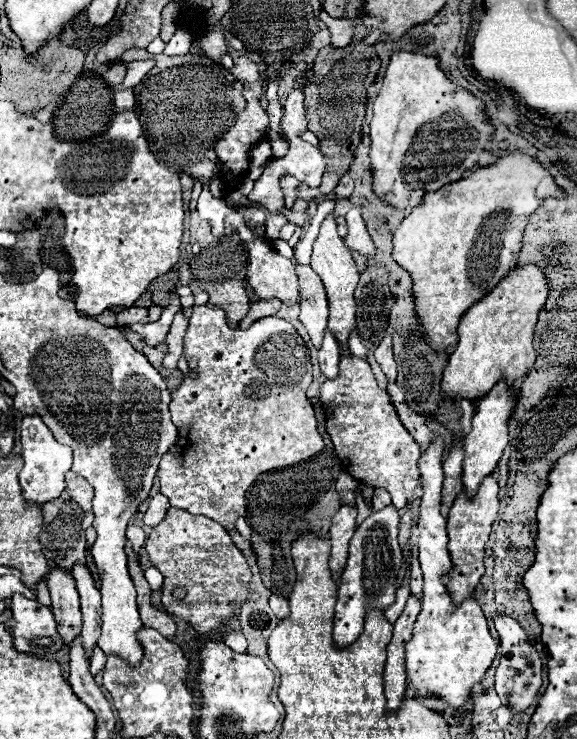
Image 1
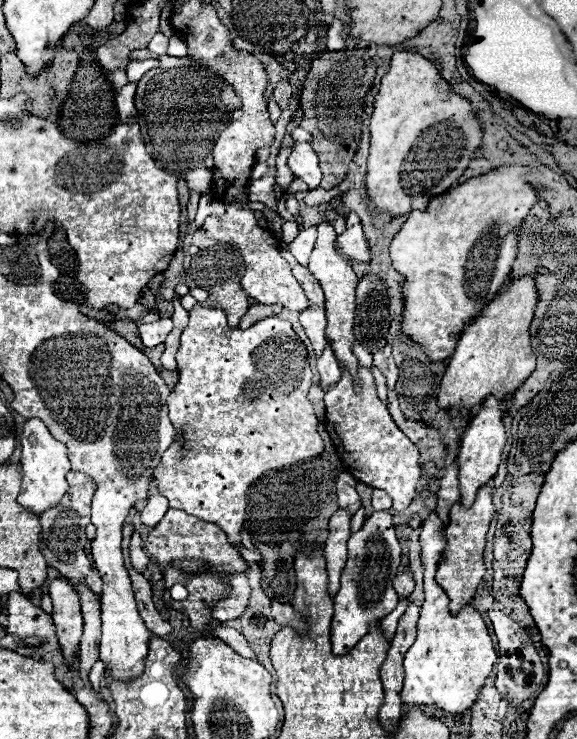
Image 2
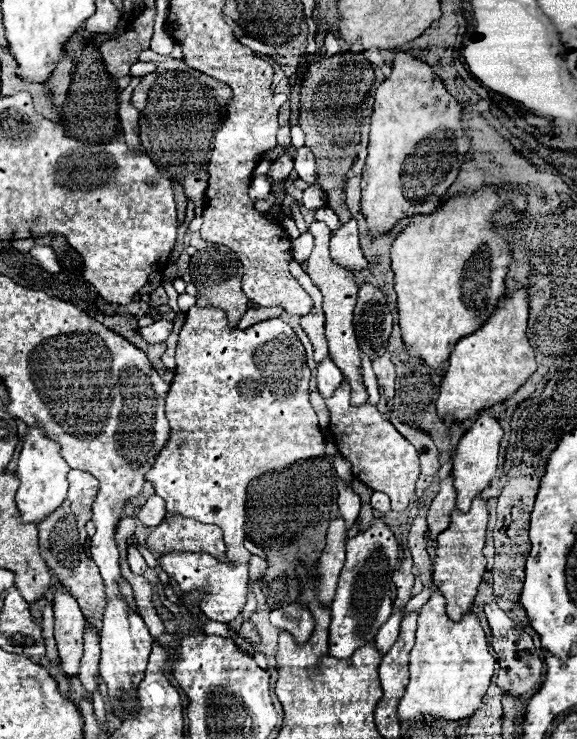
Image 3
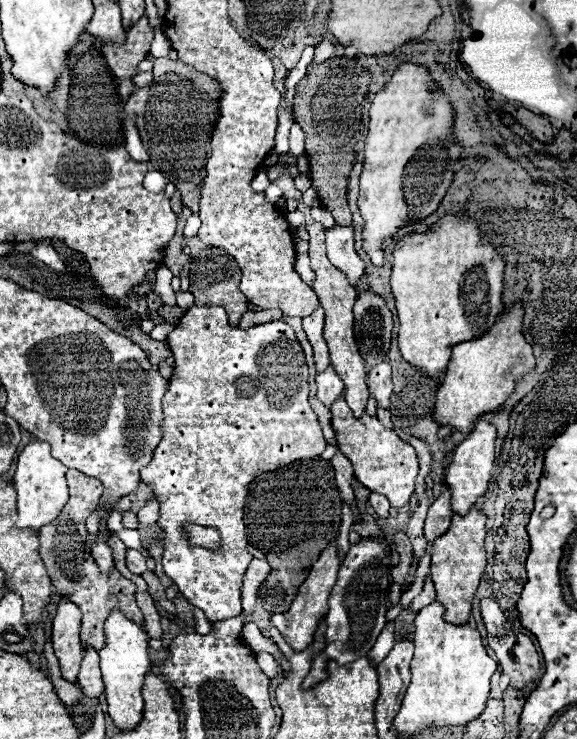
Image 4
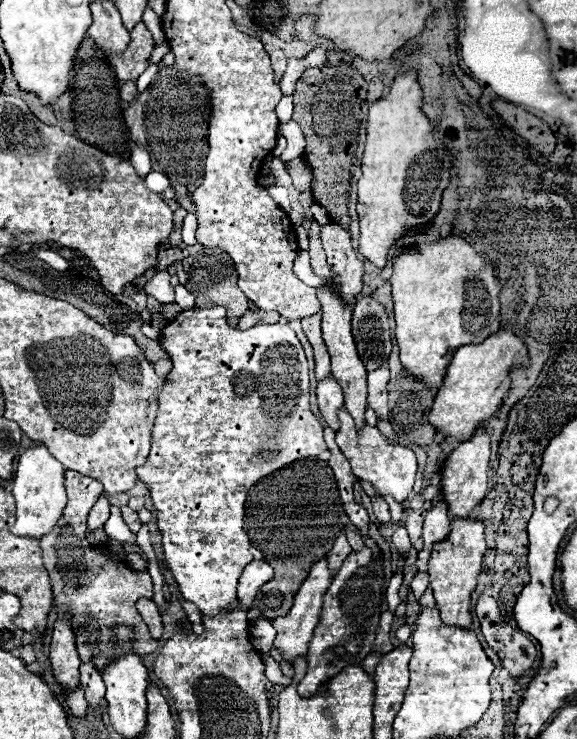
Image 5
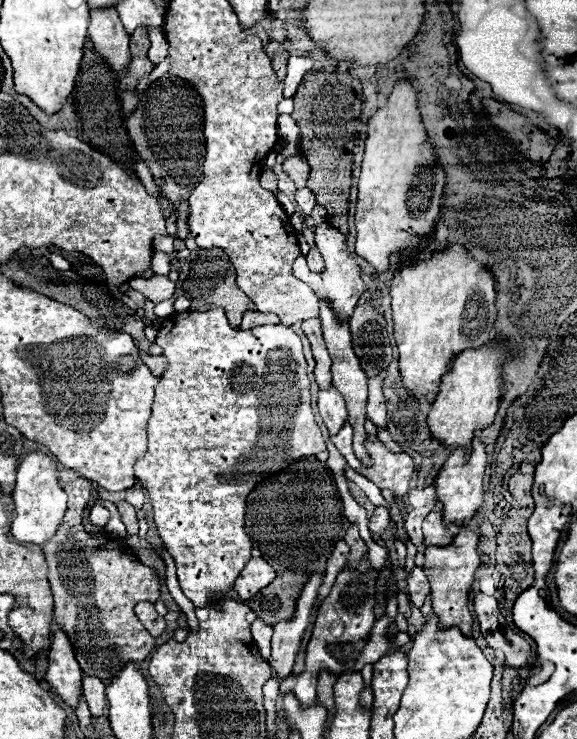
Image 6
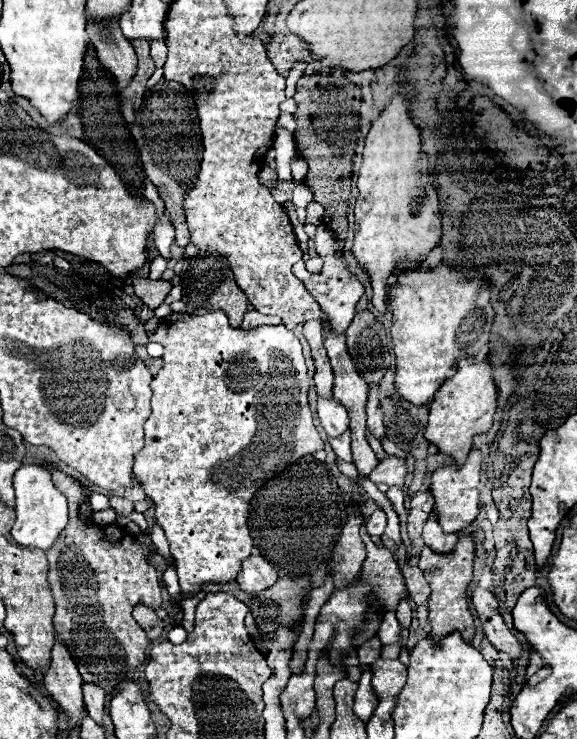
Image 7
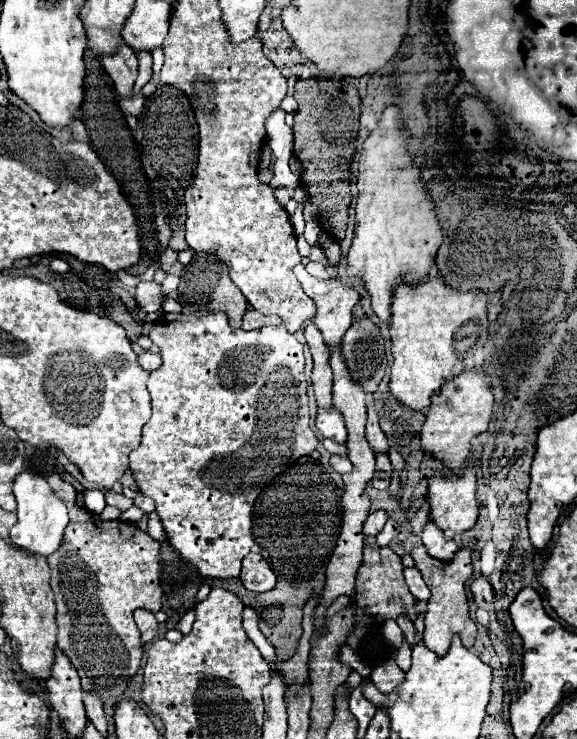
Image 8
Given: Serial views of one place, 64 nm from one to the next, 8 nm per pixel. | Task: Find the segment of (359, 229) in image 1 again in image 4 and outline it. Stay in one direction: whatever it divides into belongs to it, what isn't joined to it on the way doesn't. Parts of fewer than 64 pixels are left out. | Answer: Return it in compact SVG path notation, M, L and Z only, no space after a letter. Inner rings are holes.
M332 226L326 230L326 248L330 262L344 272L350 286L356 286L364 274L366 264L354 250L354 230L352 226Z

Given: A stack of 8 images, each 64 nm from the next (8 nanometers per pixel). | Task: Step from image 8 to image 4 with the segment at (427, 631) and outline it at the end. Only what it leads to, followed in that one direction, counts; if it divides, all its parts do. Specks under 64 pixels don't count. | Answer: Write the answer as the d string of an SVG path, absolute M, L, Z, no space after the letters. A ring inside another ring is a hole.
M472 508L466 516L452 516L452 524L448 532L432 544L432 564L430 578L436 588L436 600L444 606L444 620L450 624L466 624L470 618L470 606L474 592L478 588L480 576L486 568L486 552L484 552L484 536L486 536L486 516Z

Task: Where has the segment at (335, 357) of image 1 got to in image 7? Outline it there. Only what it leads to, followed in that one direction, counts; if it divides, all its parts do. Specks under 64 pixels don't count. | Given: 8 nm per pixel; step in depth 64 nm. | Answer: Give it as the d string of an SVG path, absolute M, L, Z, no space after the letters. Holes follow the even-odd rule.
M318 398L318 420L330 438L338 438L348 430L348 412L334 398Z

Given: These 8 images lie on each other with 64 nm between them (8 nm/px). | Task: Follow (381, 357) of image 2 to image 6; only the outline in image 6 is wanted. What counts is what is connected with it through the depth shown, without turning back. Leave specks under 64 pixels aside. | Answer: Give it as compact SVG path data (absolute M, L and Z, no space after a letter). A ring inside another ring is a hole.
M384 372L380 376L368 380L368 386L370 386L370 394L368 394L368 418L370 418L370 422L376 428L386 428L386 406L384 406L384 396L382 396L382 376L384 376Z

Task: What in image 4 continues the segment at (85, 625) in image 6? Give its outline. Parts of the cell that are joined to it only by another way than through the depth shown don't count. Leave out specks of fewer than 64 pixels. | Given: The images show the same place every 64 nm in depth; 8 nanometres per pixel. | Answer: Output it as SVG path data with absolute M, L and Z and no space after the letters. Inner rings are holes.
M68 470L66 480L68 480L68 488L70 488L70 500L62 508L60 516L52 524L48 524L40 530L40 534L38 534L40 536L40 556L46 564L52 584L56 588L54 592L64 600L72 600L82 612L82 620L80 620L82 648L84 650L94 648L100 652L106 646L104 622L112 614L112 610L120 610L128 620L134 620L136 624L140 624L144 628L142 612L134 600L136 584L130 582L128 578L124 578L116 568L112 568L110 572L102 572L100 566L94 562L94 558L90 556L90 552L86 552L84 522L90 516L90 512L98 506L104 486L100 484L100 480L96 480L92 476L84 476L78 470Z

